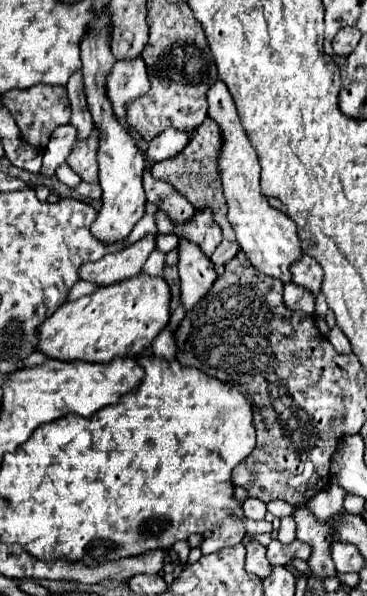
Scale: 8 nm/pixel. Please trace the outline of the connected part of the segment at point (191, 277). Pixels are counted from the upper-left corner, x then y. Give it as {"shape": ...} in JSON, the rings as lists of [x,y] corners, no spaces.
{"shape":[[[184,237],[178,239],[178,271],[182,283],[182,303],[186,309],[192,309],[192,305],[208,293],[208,285],[212,285],[218,275],[202,249]]]}

